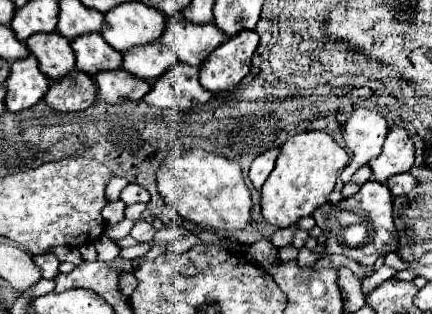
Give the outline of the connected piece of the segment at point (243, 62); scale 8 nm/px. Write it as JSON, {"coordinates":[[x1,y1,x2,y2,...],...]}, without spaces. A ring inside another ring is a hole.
{"coordinates":[[242,30,226,38,200,66,200,84,214,94,234,90,250,72,250,60,256,46,258,34,254,30]]}

